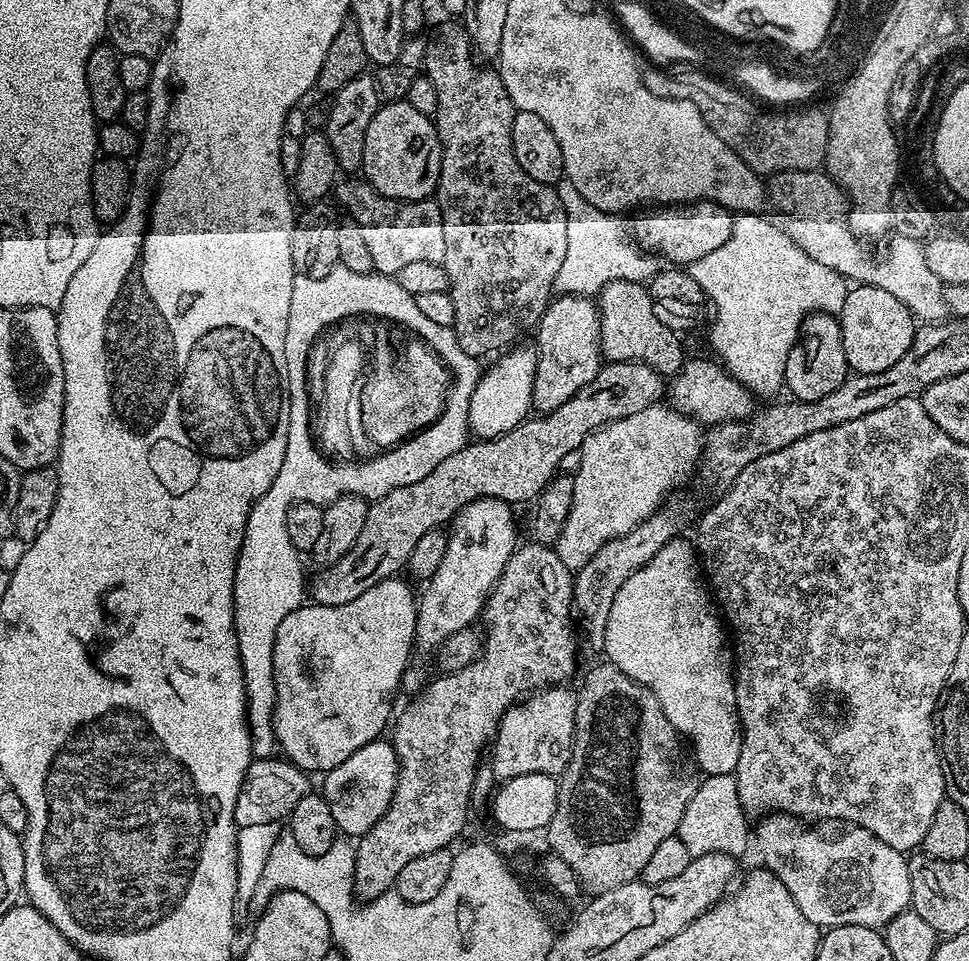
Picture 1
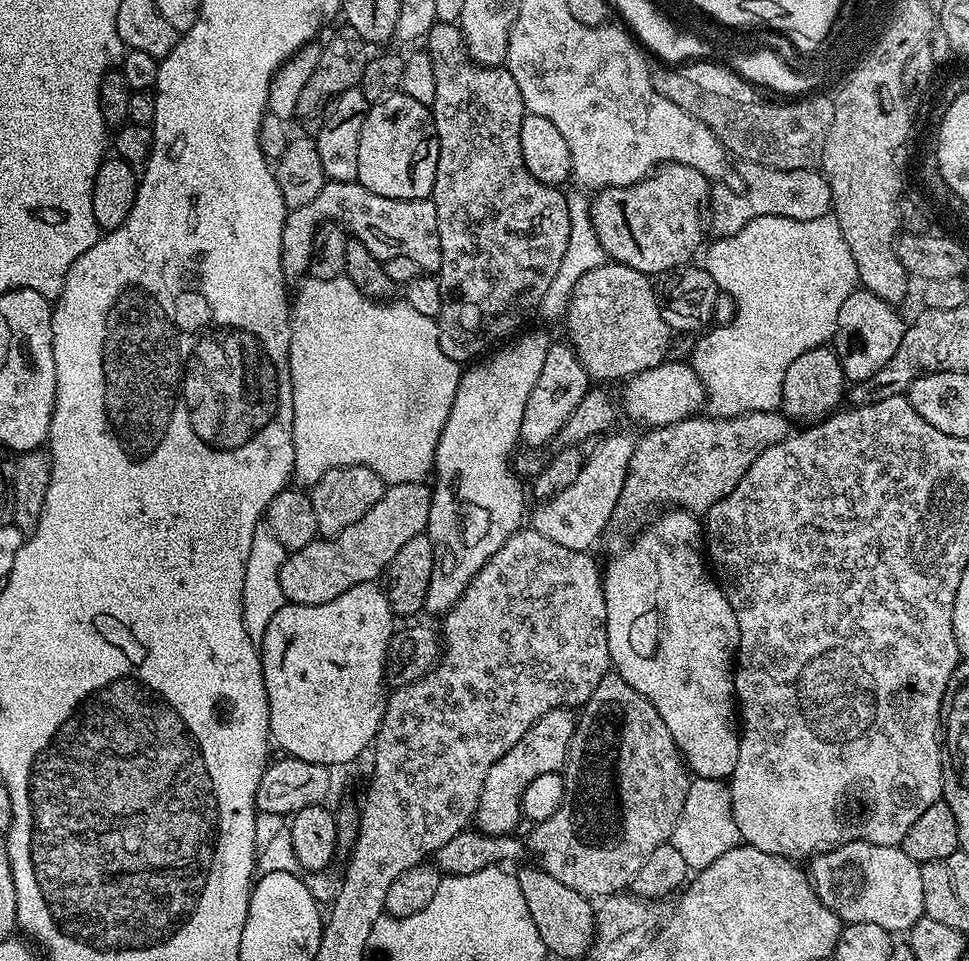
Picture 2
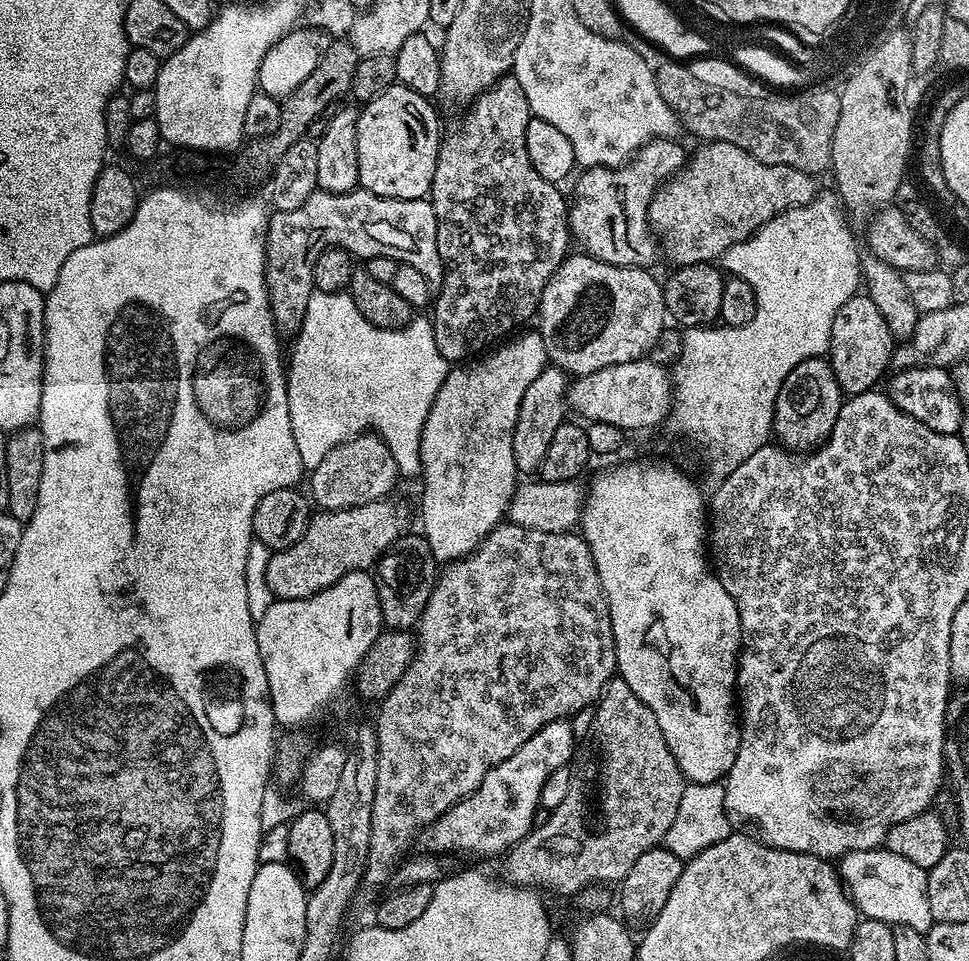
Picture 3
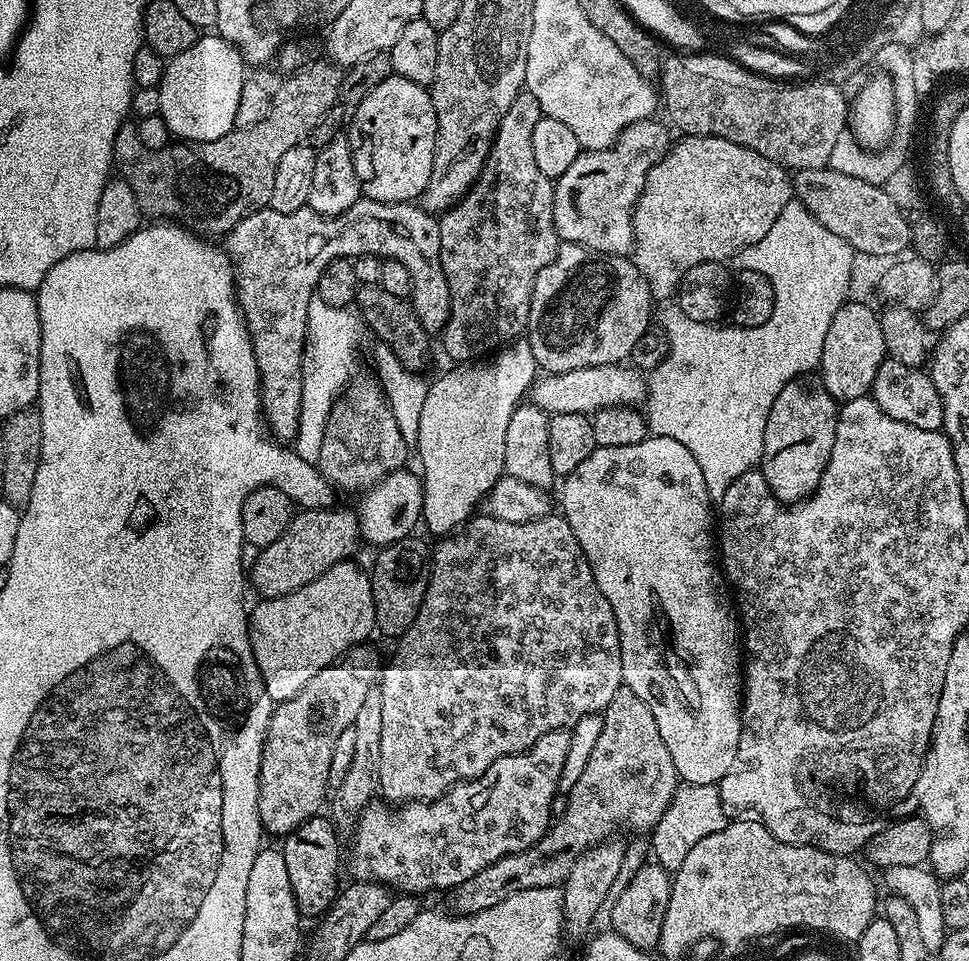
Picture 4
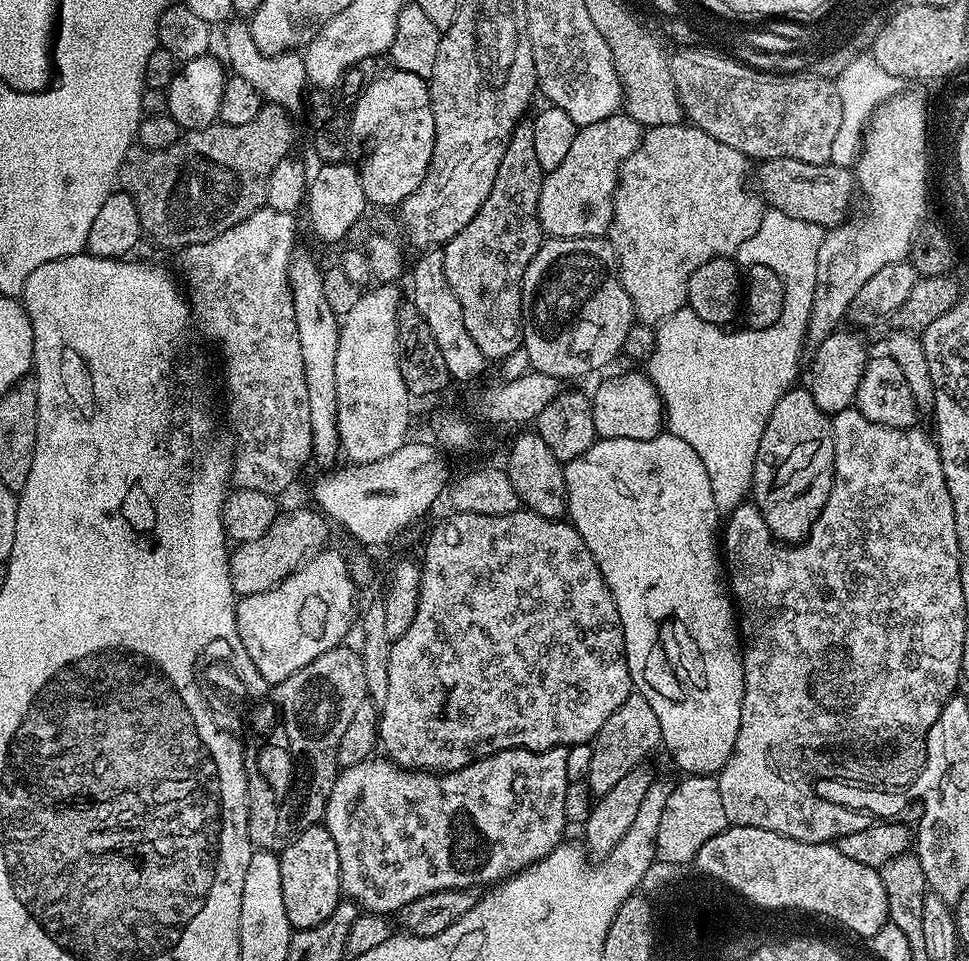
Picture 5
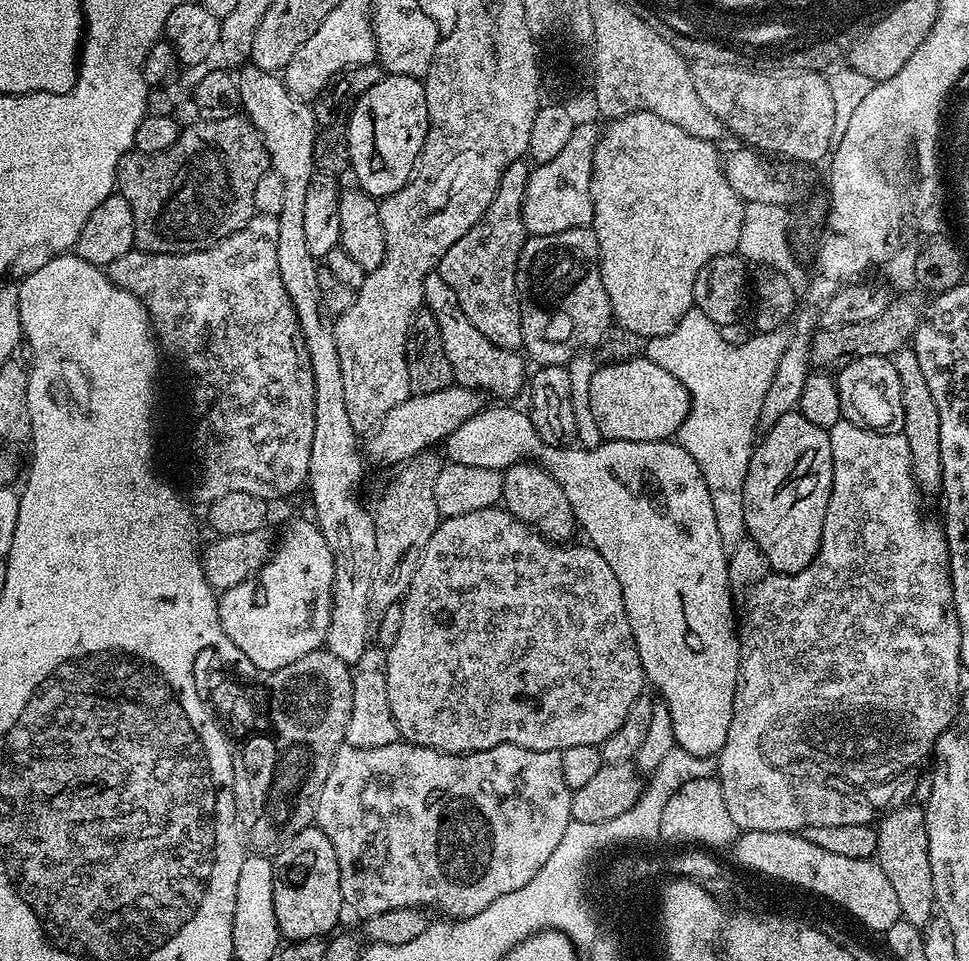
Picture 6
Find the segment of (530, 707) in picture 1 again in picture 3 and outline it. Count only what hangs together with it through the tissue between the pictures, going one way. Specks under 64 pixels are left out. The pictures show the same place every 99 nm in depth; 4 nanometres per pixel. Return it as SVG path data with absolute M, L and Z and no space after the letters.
M571 719L555 720L542 726L542 730L538 730L534 738L522 742L522 746L518 746L506 762L498 762L498 766L490 769L482 778L478 790L460 800L427 828L422 836L422 840L428 843L427 851L497 857L507 853L537 823L536 812L541 811L540 795L542 786L546 786L546 778L550 778L554 770L568 768L573 763L577 748L578 737L572 729Z

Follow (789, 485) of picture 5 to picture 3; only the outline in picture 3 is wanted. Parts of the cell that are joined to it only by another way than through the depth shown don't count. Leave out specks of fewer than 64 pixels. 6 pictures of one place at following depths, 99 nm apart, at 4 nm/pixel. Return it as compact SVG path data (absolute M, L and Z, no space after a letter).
M812 356L806 362L798 362L798 366L794 366L790 374L786 374L782 390L778 390L772 419L775 439L783 447L797 454L819 448L834 430L834 422L838 422L838 414L845 399L834 378L832 365L827 359Z

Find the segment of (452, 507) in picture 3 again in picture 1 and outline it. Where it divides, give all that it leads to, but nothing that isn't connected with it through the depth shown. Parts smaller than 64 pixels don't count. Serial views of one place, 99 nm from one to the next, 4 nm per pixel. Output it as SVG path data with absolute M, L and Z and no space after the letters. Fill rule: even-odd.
M531 343L512 346L499 357L492 369L481 375L472 391L468 426L473 437L492 440L507 432L514 431L523 420L529 419L533 411L534 374L538 370L538 354ZM482 496L452 517L446 555L438 570L434 570L434 574L423 585L424 593L418 596L414 641L417 653L439 653L455 632L475 625L481 619L489 592L518 547L516 520L512 512L513 505L504 500Z

